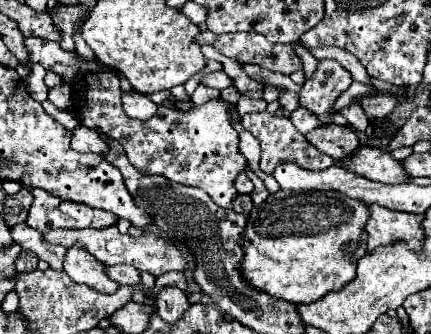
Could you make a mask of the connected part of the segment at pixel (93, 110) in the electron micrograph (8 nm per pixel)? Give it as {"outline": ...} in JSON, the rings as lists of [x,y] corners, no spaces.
{"outline":[[[89,73],[89,75],[83,75],[73,85],[73,109],[79,113],[79,119],[83,125],[87,125],[89,129],[101,129],[105,135],[119,141],[123,145],[131,165],[135,169],[139,169],[141,173],[157,173],[157,175],[167,177],[169,181],[199,187],[199,189],[207,191],[209,197],[217,205],[231,209],[231,201],[237,197],[233,183],[235,183],[237,173],[247,167],[247,159],[239,151],[239,133],[235,131],[235,127],[231,123],[229,103],[223,101],[221,97],[209,99],[207,103],[193,107],[189,111],[173,111],[173,109],[159,105],[157,113],[149,121],[139,121],[139,119],[127,117],[125,111],[121,109],[119,79],[113,73]]]}

